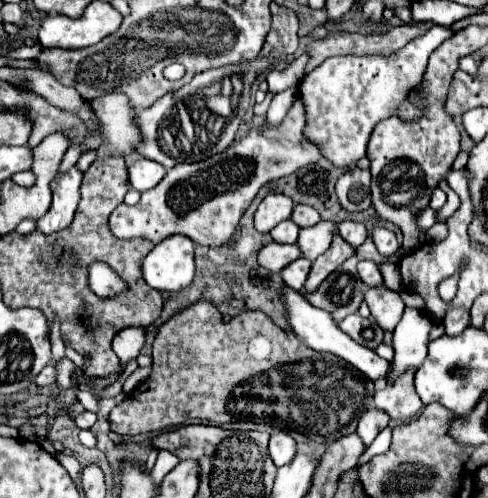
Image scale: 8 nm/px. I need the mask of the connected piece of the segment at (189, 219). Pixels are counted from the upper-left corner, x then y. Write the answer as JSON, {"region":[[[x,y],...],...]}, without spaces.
{"region":[[[300,100],[294,102],[280,126],[262,128],[262,120],[264,116],[254,116],[250,134],[240,142],[232,142],[226,152],[194,164],[176,164],[164,176],[162,184],[156,184],[150,192],[142,194],[136,206],[120,204],[110,214],[112,234],[120,240],[144,238],[152,244],[158,244],[172,234],[184,234],[200,246],[226,244],[232,238],[238,220],[264,184],[322,158],[318,148],[308,144],[302,136],[304,108]]]}

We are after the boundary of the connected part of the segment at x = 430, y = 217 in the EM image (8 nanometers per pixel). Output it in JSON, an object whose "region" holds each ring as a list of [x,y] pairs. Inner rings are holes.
{"region":[[[426,208],[426,210],[422,210],[418,216],[416,216],[416,222],[418,222],[418,228],[422,230],[422,232],[426,232],[436,220],[434,220],[434,216],[436,216],[436,212],[434,210],[430,210],[430,208]]]}

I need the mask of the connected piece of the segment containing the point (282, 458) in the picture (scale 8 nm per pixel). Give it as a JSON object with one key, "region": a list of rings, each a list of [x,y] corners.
{"region":[[[274,432],[270,436],[270,448],[268,450],[270,450],[270,456],[272,456],[274,464],[280,468],[280,466],[288,464],[294,458],[296,440],[286,432]]]}

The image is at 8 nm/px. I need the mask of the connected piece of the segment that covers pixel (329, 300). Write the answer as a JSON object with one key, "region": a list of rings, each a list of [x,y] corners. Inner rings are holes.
{"region":[[[368,236],[366,242],[356,250],[356,256],[348,258],[338,270],[334,270],[312,294],[302,294],[312,306],[326,310],[332,314],[336,322],[344,320],[348,314],[356,312],[364,298],[364,284],[356,272],[356,264],[360,260],[378,258],[378,260],[392,260],[398,262],[400,254],[394,254],[390,258],[384,258],[378,254],[372,238]]]}

